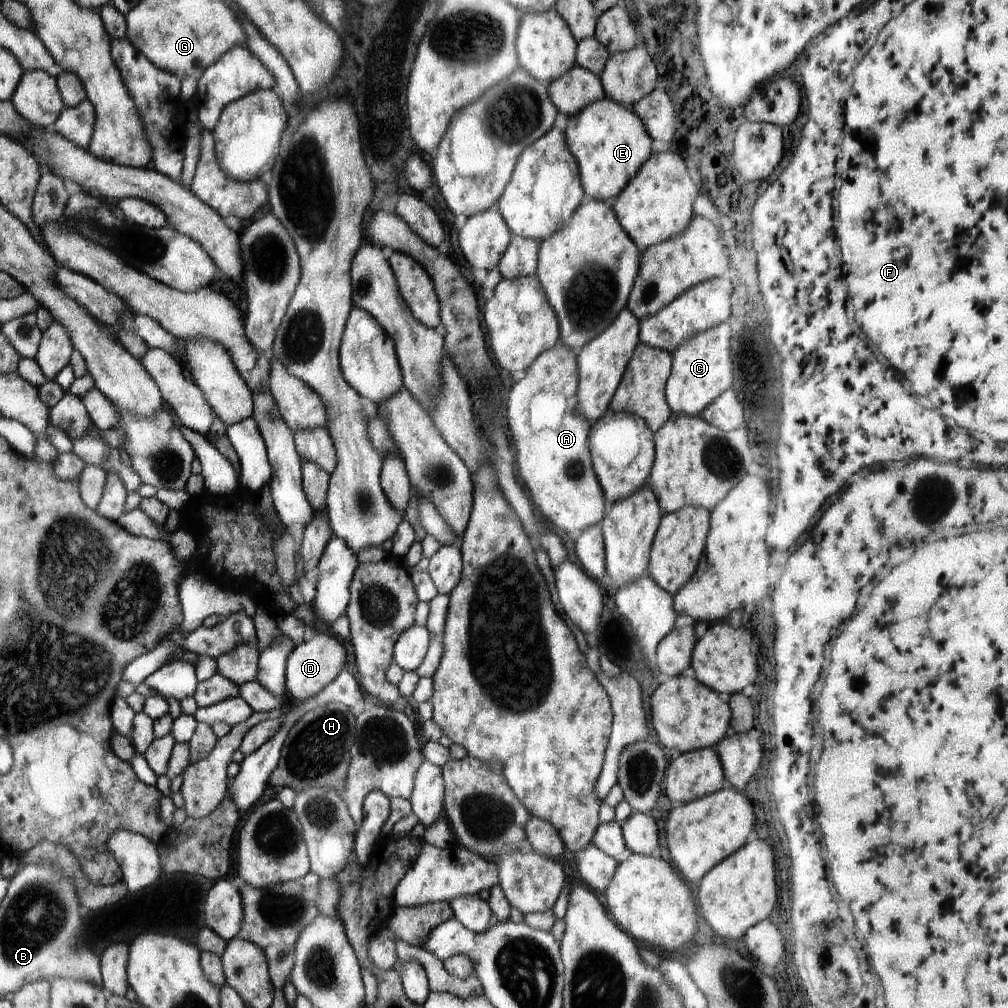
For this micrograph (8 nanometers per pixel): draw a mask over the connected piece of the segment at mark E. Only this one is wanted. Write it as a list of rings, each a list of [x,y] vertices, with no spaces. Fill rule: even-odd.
[[[606,96],[568,117],[564,136],[570,154],[576,159],[586,199],[600,200],[609,206],[652,154],[653,138],[642,119],[632,108]]]

